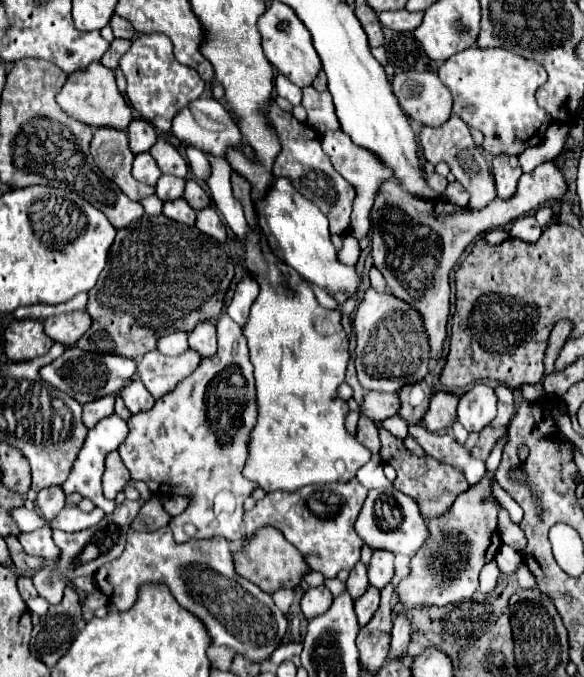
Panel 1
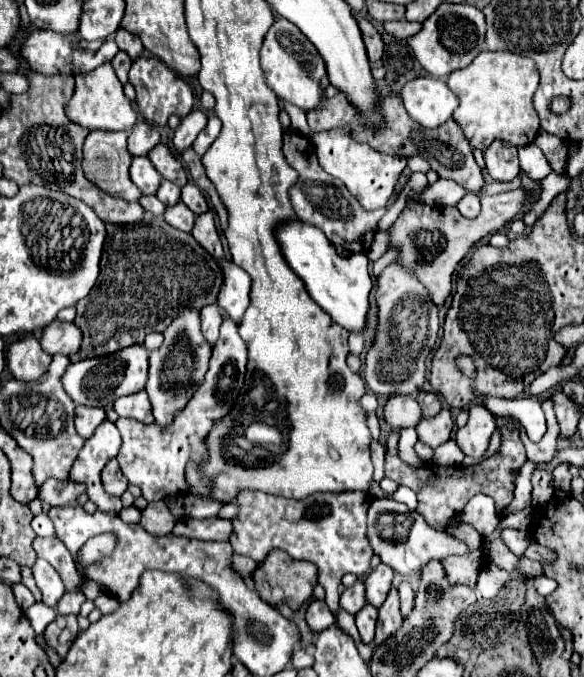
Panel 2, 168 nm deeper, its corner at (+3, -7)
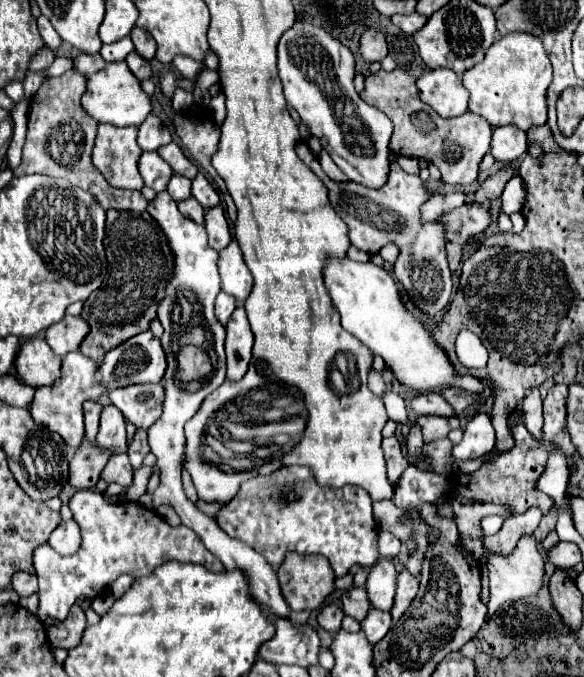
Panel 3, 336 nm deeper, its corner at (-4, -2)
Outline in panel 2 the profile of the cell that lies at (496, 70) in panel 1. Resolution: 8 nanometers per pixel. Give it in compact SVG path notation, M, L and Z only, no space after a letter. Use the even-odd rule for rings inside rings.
M481 51L471 65L449 75L447 87L459 99L453 119L463 129L471 147L485 151L495 139L515 147L525 147L535 141L539 117L533 109L533 95L539 87L539 73L529 57L511 51Z

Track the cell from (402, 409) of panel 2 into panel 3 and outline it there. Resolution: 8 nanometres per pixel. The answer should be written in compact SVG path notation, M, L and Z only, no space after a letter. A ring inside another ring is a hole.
M442 392L422 394L412 400L412 410L416 414L436 414L436 416L456 416L456 410L444 400Z

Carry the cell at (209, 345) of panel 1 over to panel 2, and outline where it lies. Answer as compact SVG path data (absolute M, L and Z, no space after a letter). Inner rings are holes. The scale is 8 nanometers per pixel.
M209 305L201 309L201 333L205 337L205 341L209 341L209 345L215 345L217 337L219 337L219 325L221 325L221 315L219 315L219 307L217 305Z

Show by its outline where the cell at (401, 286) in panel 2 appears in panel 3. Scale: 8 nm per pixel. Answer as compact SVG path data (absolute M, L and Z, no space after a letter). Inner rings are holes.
M300 142L296 146L296 152L300 160L326 184L330 194L330 204L336 208L340 218L350 228L352 244L358 250L368 252L370 256L378 254L384 244L390 242L396 244L400 248L398 264L394 264L396 280L404 284L408 296L414 300L414 304L420 310L424 310L430 316L440 314L446 308L452 292L452 278L450 278L450 268L448 268L446 248L444 248L444 224L440 220L422 222L420 216L420 206L428 202L434 192L426 190L424 182L418 176L406 174L398 164L390 166L390 178L380 190L366 188L356 182L338 184L324 174L318 158L312 154L306 142Z

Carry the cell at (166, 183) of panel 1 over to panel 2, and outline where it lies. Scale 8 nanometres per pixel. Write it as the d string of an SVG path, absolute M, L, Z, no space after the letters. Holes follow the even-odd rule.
M161 181L161 187L157 191L157 199L163 203L163 205L175 205L181 197L181 187L173 185L171 181Z

